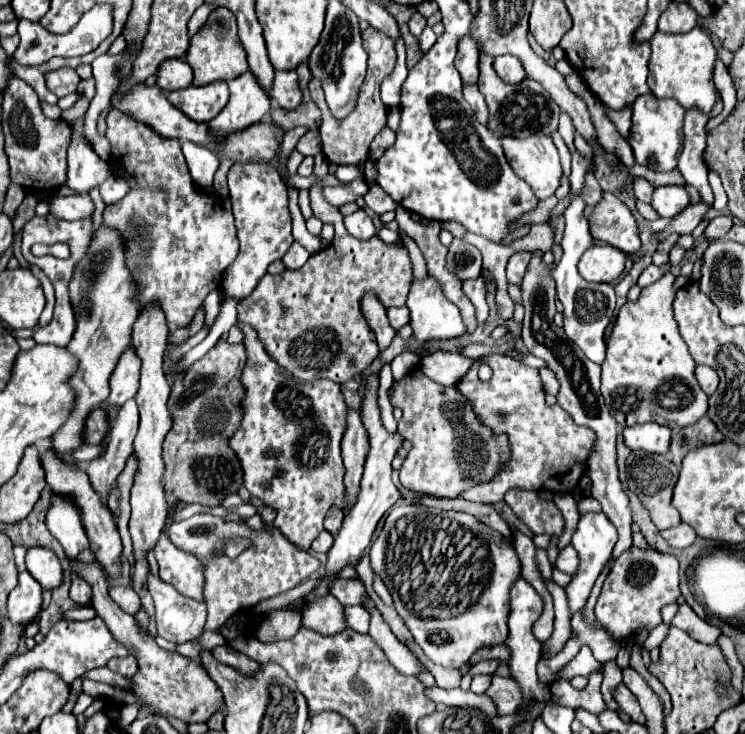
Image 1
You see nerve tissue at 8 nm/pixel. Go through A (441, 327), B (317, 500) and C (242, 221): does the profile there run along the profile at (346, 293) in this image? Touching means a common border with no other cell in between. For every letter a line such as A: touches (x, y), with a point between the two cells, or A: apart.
A: touches (408, 291)
B: touches (268, 352)
C: touches (254, 288)

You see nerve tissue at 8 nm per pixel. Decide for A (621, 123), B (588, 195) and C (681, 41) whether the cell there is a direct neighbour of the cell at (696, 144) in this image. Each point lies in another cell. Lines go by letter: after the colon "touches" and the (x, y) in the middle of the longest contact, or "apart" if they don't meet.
A: apart
B: apart
C: touches (702, 112)

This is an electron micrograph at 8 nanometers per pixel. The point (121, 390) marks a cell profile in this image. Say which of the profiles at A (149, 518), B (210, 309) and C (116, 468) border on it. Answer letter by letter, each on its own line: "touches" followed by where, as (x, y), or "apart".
A: touches (139, 369)
B: apart
C: touches (127, 401)

